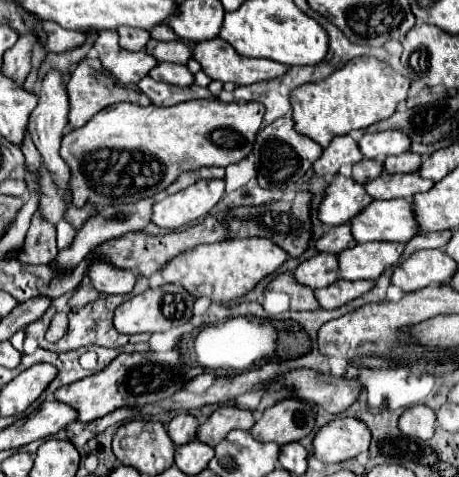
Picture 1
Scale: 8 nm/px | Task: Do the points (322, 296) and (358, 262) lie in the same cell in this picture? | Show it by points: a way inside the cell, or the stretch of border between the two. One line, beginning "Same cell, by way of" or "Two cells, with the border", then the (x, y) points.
Two cells, with the border (340, 278), (348, 279), (349, 281), (376, 281)

